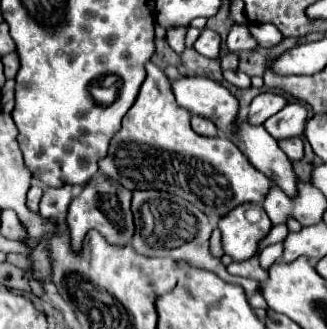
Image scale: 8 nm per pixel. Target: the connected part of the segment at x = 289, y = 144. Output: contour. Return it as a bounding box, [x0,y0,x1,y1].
[279,138,303,160]

